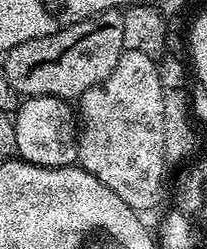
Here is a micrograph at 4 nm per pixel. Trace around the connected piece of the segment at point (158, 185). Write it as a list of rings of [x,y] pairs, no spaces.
[[[139,50],[123,51],[116,70],[104,78],[92,90],[88,90],[77,101],[80,113],[80,131],[78,133],[77,163],[88,174],[92,174],[116,198],[128,202],[128,206],[139,214],[147,214],[162,200],[168,191],[168,184],[162,181],[162,159],[164,155],[164,90],[160,90],[160,74],[156,60]]]

